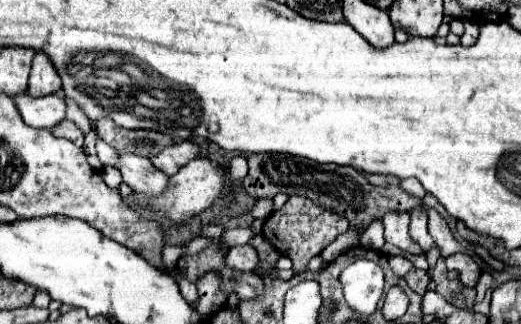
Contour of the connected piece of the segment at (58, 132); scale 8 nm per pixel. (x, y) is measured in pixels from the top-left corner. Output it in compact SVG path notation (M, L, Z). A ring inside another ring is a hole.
M64 119L64 121L60 121L56 127L54 127L54 131L52 131L56 137L64 137L64 139L70 139L76 147L82 147L82 143L84 143L84 135L82 135L82 131L72 123L72 121L68 121L68 119Z

